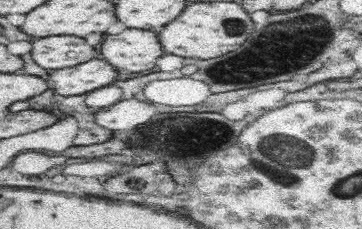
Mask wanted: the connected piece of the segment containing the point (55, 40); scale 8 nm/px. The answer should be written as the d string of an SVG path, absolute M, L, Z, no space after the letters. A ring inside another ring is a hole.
M50 35L36 38L32 43L34 61L44 69L74 67L99 53L86 39L76 35Z

